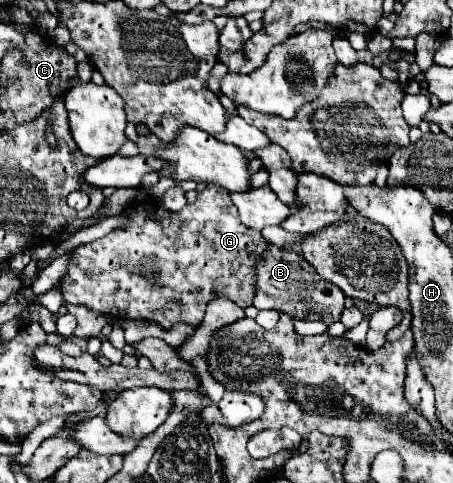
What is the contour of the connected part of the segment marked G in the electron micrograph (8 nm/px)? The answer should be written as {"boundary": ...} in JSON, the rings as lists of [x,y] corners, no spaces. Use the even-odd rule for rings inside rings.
{"boundary":[[[207,185],[199,191],[193,203],[187,203],[179,211],[167,211],[155,201],[135,201],[125,209],[127,223],[109,235],[79,245],[69,261],[65,275],[61,277],[61,293],[67,303],[85,305],[97,313],[113,315],[121,319],[151,321],[169,329],[177,323],[187,323],[197,327],[203,321],[205,307],[211,299],[227,297],[239,307],[249,307],[255,297],[255,261],[267,247],[267,241],[255,237],[237,215],[235,205],[225,189],[215,189]]]}

